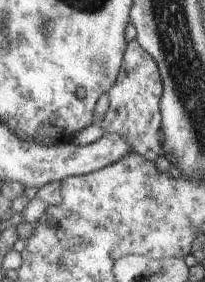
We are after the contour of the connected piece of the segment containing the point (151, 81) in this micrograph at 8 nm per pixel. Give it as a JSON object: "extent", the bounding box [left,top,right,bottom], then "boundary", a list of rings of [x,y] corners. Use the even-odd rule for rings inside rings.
{"extent":[95,39,164,161],"boundary":[[[133,39],[127,43],[126,57],[123,58],[118,80],[109,90],[109,107],[107,114],[95,120],[103,129],[104,134],[119,134],[123,136],[134,153],[142,155],[149,161],[155,161],[164,152],[159,142],[162,116],[160,100],[164,86],[159,72],[151,55]]]}

